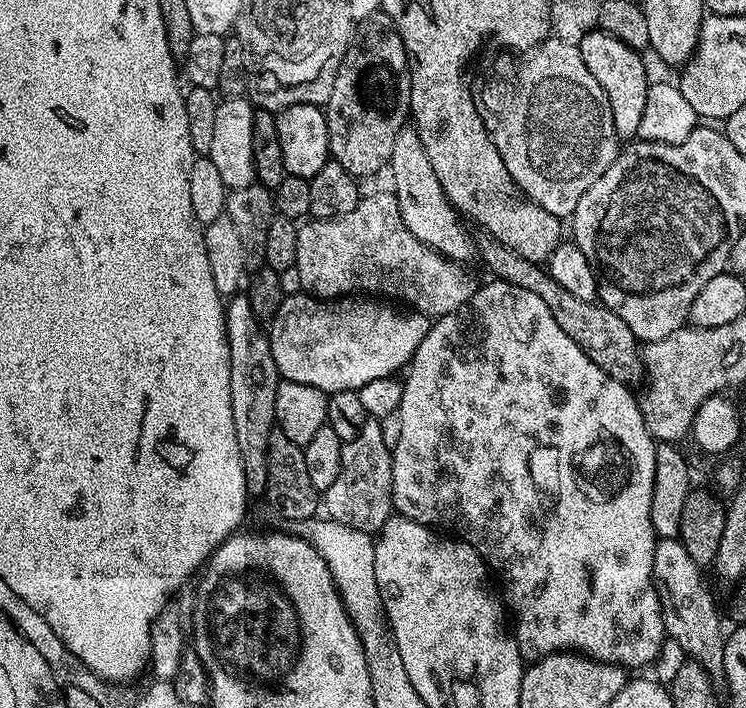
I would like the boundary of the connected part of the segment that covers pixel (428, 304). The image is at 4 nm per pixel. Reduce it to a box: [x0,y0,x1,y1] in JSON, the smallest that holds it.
[296,190,478,318]

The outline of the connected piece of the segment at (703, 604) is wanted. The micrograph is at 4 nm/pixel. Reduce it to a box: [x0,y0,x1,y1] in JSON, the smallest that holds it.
[654,539,725,681]

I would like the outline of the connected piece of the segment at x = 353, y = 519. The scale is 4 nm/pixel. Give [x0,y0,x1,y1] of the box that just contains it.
[322,419,394,534]

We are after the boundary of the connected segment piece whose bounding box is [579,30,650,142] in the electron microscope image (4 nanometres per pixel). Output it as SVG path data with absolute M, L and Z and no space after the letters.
M599 30L586 33L579 46L582 62L586 62L586 67L589 68L590 74L594 74L598 86L606 90L610 114L614 114L614 130L620 135L621 141L635 141L640 134L642 109L646 106L650 83L648 68L640 57L643 55L637 49L626 46L626 42L618 42L618 38Z

